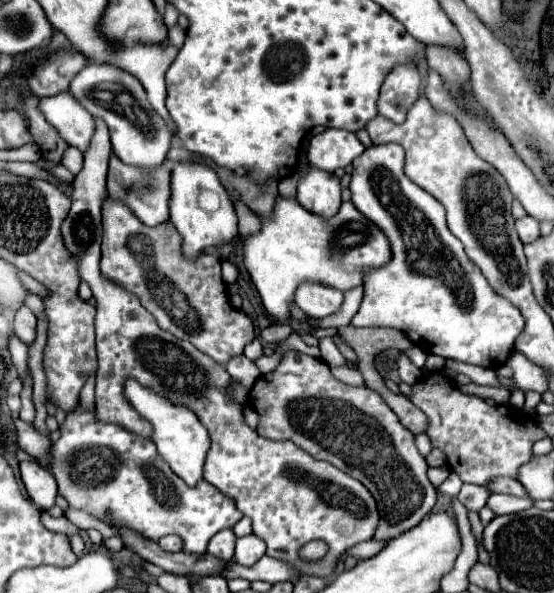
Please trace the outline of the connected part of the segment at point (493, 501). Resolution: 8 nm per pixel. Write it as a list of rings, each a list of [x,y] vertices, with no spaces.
[[[490,494],[486,506],[496,514],[514,514],[514,512],[522,512],[526,508],[532,506],[530,498],[514,498],[508,494]]]

